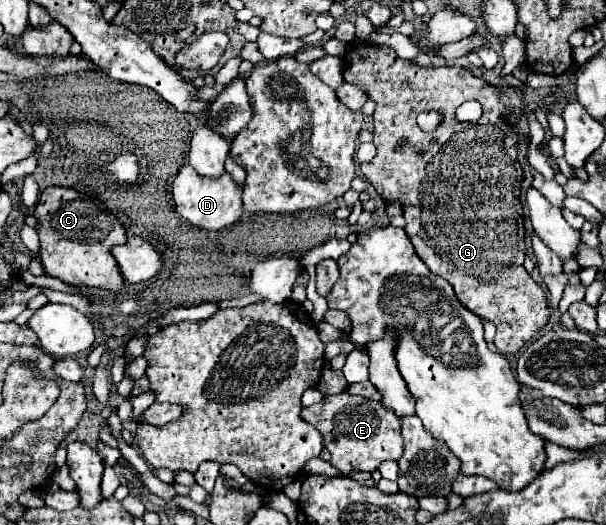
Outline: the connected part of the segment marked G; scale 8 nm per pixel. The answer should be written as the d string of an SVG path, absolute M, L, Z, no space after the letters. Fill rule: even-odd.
M348 44L348 52L344 56L344 80L356 84L364 90L374 102L374 146L378 154L374 160L360 164L362 174L370 180L376 192L386 202L400 202L404 208L406 218L406 234L414 244L416 254L426 262L426 266L446 278L456 298L462 306L474 312L480 318L494 322L496 336L494 346L506 352L520 352L526 342L530 342L536 332L548 322L548 302L544 290L526 274L522 262L526 256L526 228L524 228L524 214L522 214L522 180L524 170L518 162L518 146L520 146L520 132L508 120L508 116L524 114L526 112L526 96L520 88L508 86L492 86L482 78L476 78L468 68L458 66L434 66L434 68L420 68L414 66L410 60L399 57L392 48L386 46L372 46L372 44ZM478 100L484 108L484 114L478 122L466 124L454 120L454 110L466 102ZM438 110L442 120L434 132L424 132L416 124L418 112ZM470 188L470 210L464 210L464 198L468 198ZM474 190L482 190L484 196L474 196Z

